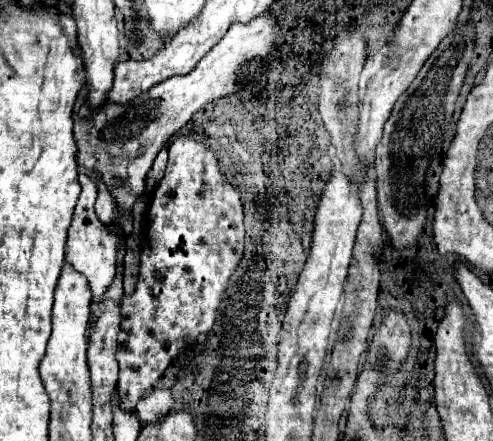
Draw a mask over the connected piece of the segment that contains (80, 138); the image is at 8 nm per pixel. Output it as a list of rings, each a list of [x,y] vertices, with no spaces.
[[[268,10],[246,24],[232,24],[228,28],[226,36],[198,62],[198,66],[190,74],[172,76],[172,78],[152,86],[148,92],[142,92],[140,96],[136,96],[132,102],[126,102],[126,104],[114,104],[114,102],[106,100],[100,108],[92,108],[86,102],[74,114],[74,140],[78,146],[78,152],[76,152],[78,166],[88,168],[88,170],[100,170],[102,180],[108,186],[108,190],[112,192],[112,196],[116,198],[116,202],[122,208],[132,208],[136,196],[142,194],[142,190],[146,188],[146,174],[148,174],[156,154],[170,140],[170,136],[174,132],[178,132],[192,118],[192,114],[198,112],[206,102],[246,90],[254,80],[264,76],[268,66],[272,66],[272,62],[276,62],[276,58],[278,58],[278,44],[276,44],[278,40],[282,40],[282,24],[280,24],[278,16],[272,10]]]

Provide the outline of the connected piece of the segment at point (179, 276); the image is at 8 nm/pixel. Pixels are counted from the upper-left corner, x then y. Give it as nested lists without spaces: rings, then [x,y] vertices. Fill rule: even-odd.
[[[180,136],[170,144],[166,174],[150,196],[146,218],[148,224],[154,222],[154,236],[146,236],[142,242],[136,290],[122,302],[122,330],[118,336],[118,396],[120,406],[132,414],[136,414],[136,404],[154,386],[178,352],[196,344],[212,330],[222,296],[230,286],[230,276],[236,272],[244,254],[244,212],[240,194],[222,176],[216,156],[190,136]]]

